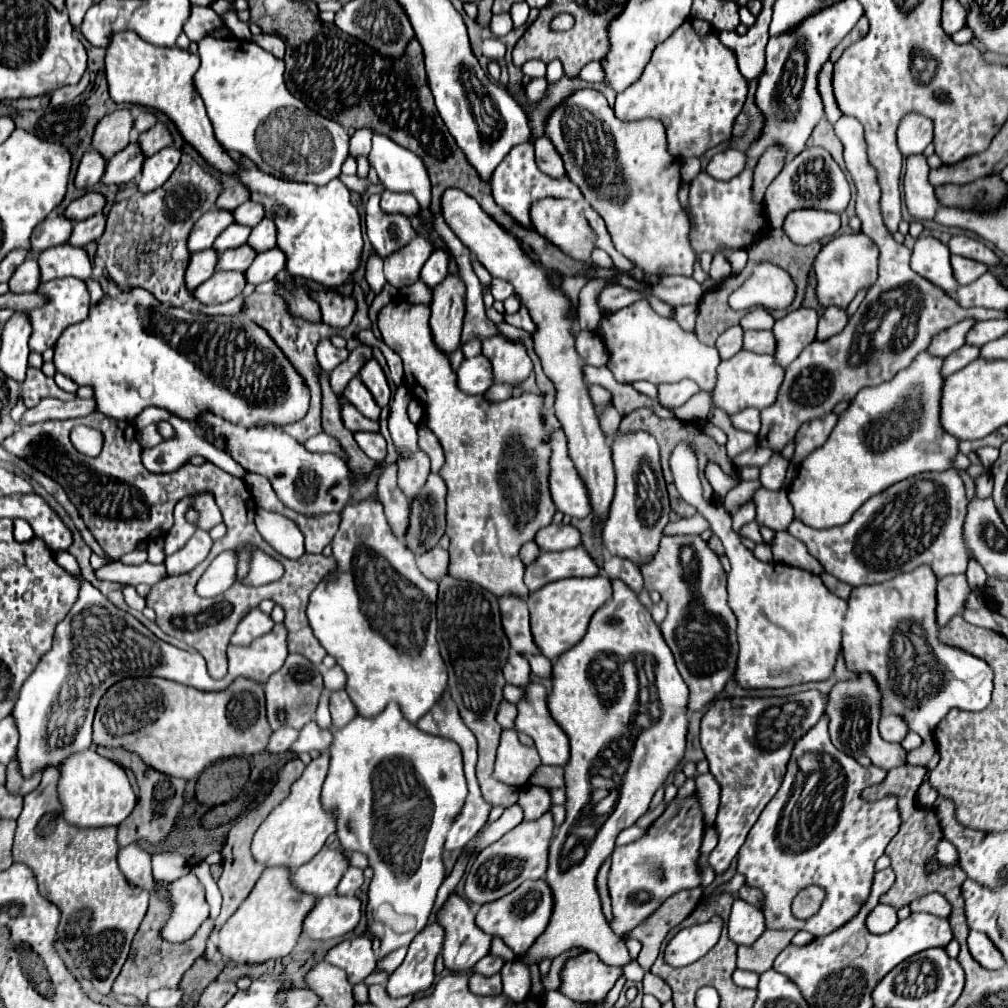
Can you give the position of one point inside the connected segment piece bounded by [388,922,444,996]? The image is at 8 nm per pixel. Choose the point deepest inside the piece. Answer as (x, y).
(416, 974)

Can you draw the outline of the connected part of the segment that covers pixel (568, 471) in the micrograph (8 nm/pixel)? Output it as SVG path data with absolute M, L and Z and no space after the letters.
M562 430L550 432L550 448L550 492L556 508L572 518L586 518L592 512L590 496L586 492L586 484L582 484L582 478L578 476L578 470L574 468L574 462L568 456L568 444Z

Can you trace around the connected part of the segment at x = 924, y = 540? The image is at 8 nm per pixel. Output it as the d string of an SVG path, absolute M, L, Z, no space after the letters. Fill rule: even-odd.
M952 470L948 472L924 472L912 478L906 478L888 490L876 494L868 502L864 502L852 520L844 526L834 526L828 530L814 530L800 520L794 520L788 526L788 532L804 542L808 552L822 564L822 568L836 576L838 580L850 584L850 586L862 586L862 584L877 584L886 582L890 578L896 578L898 574L910 572L920 564L932 566L936 578L944 578L950 574L966 572L968 566L968 552L964 544L964 532L962 524L966 518L966 494L964 484L960 476Z

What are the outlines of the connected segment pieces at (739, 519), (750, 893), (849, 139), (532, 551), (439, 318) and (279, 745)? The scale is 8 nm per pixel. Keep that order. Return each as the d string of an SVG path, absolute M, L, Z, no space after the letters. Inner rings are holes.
M747 502L744 508L740 508L740 512L736 512L732 516L732 528L734 530L740 530L744 524L748 524L755 519L756 507L754 502Z
M742 886L742 890L738 892L742 900L748 900L748 904L756 906L756 908L762 908L762 892L758 892L758 888L750 888L750 886Z
M842 116L836 124L836 134L844 144L846 168L858 190L856 196L856 214L862 220L862 232L870 236L880 248L880 266L878 280L868 290L860 308L854 312L846 328L828 338L826 342L812 342L804 352L786 368L778 400L764 408L762 430L758 434L758 444L780 452L798 432L802 422L822 418L834 410L842 400L852 400L862 388L878 386L886 380L892 380L896 372L906 368L914 356L928 348L930 340L956 324L958 320L972 316L976 320L1004 318L1006 312L986 310L986 308L960 308L956 300L946 296L938 286L918 276L910 268L910 250L904 244L898 244L888 232L882 212L880 212L880 186L876 170L866 154L866 140L862 124L852 116Z
M534 542L524 544L522 550L520 550L520 558L522 558L524 564L532 564L532 562L538 558L538 554L540 554L540 548L538 548L538 544L534 544Z
M446 276L438 288L432 288L432 318L430 318L430 328L432 336L438 344L438 348L446 354L456 350L460 346L460 332L462 332L462 320L466 312L466 284L460 276Z
M280 728L272 734L270 744L268 744L268 752L286 752L290 750L290 746L294 744L294 740L298 738L298 730L294 728Z

